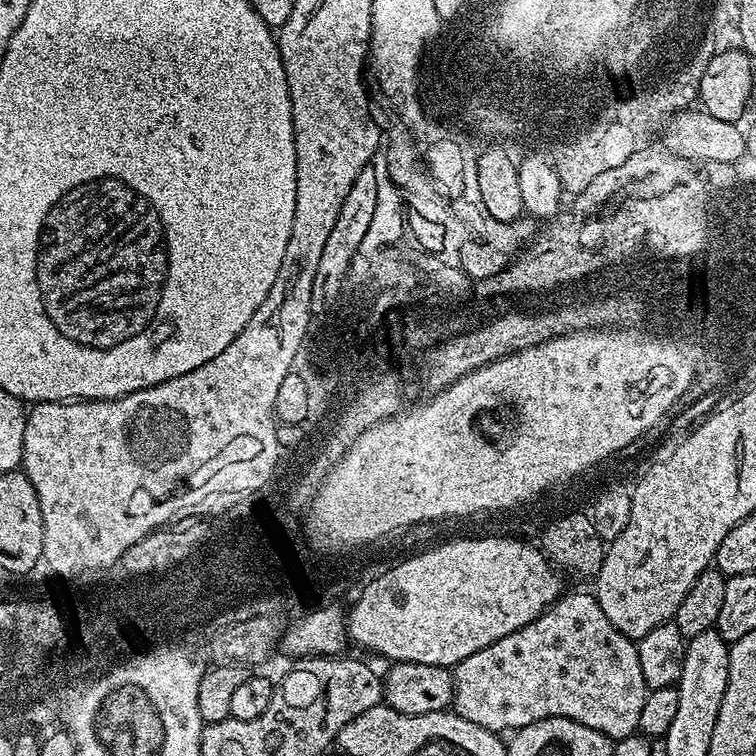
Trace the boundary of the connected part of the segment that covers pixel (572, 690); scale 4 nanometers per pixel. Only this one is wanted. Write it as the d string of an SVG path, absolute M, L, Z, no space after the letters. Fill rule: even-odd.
M576 592L555 604L556 601L534 622L522 626L522 630L498 638L498 642L455 665L451 707L457 716L497 734L555 716L577 720L600 732L612 728L616 712L604 712L604 708L608 708L612 700L624 704L624 696L633 695L636 680L612 676L612 680L608 680L608 684L612 684L608 696L600 696L600 692L592 688L592 684L596 684L596 680L592 680L592 656L600 656L596 644L600 644L604 636L614 635L616 629L600 609L595 595ZM616 688L620 688L620 696L612 696Z

